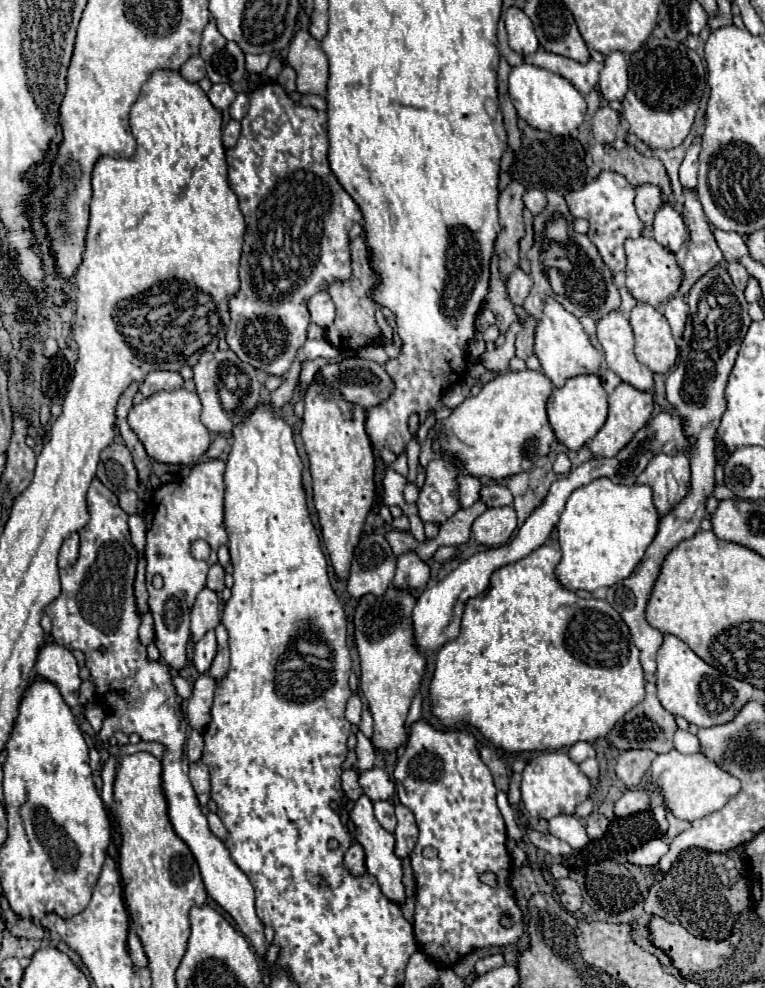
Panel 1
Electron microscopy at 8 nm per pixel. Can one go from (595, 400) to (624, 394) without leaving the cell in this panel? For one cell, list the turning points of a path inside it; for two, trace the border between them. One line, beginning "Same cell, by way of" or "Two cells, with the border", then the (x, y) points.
Two cells, with the border (588, 444), (606, 423), (609, 410), (609, 394)

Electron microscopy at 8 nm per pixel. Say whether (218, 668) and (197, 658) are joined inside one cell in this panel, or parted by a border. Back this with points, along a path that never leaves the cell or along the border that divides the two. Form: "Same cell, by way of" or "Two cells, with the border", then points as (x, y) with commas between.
Two cells, with the border (209, 673), (209, 669), (211, 668), (214, 656), (217, 652), (217, 640), (214, 631)

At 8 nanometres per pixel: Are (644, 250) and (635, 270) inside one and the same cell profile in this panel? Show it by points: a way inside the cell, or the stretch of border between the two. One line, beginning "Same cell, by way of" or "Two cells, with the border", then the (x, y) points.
Same cell, by way of (640, 260)

